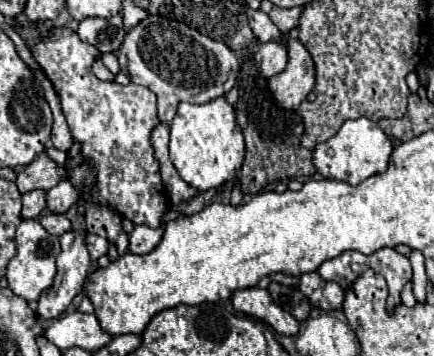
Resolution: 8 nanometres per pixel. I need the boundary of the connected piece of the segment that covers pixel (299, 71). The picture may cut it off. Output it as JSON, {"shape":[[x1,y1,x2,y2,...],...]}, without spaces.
{"shape":[[288,37,288,65,282,73,270,79,270,91,284,109,298,109,306,95,314,89,316,67,306,47]]}

